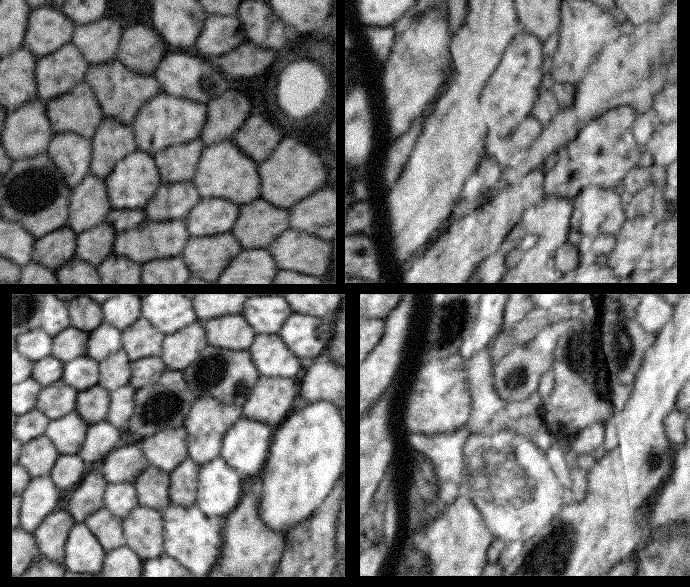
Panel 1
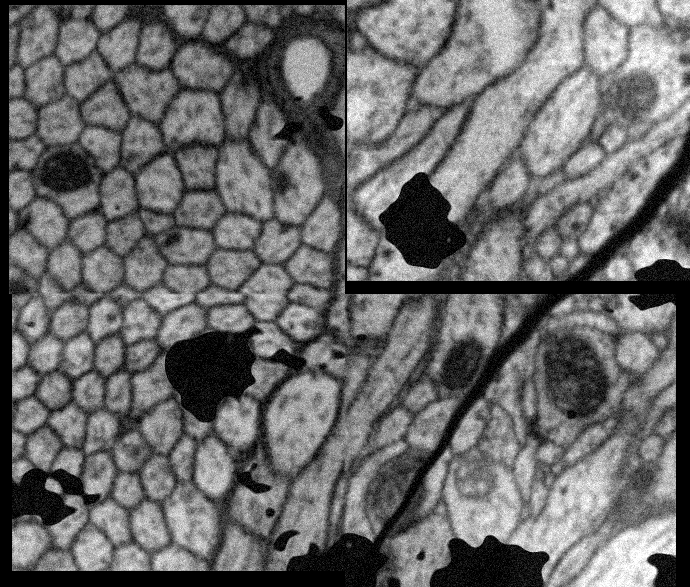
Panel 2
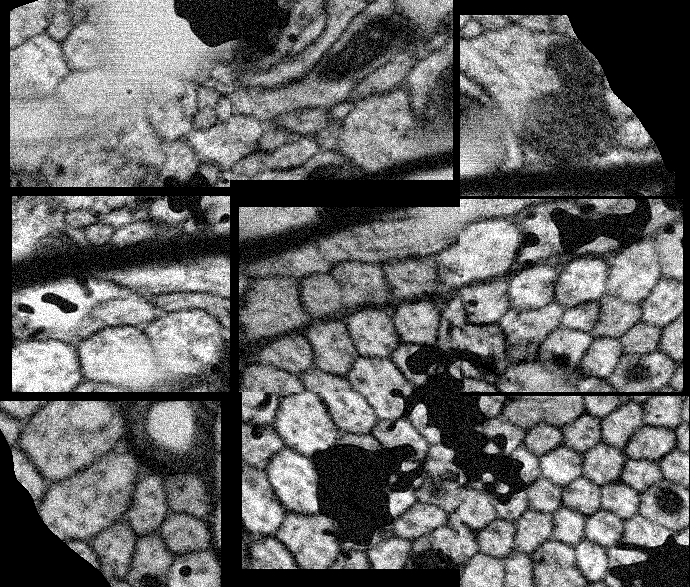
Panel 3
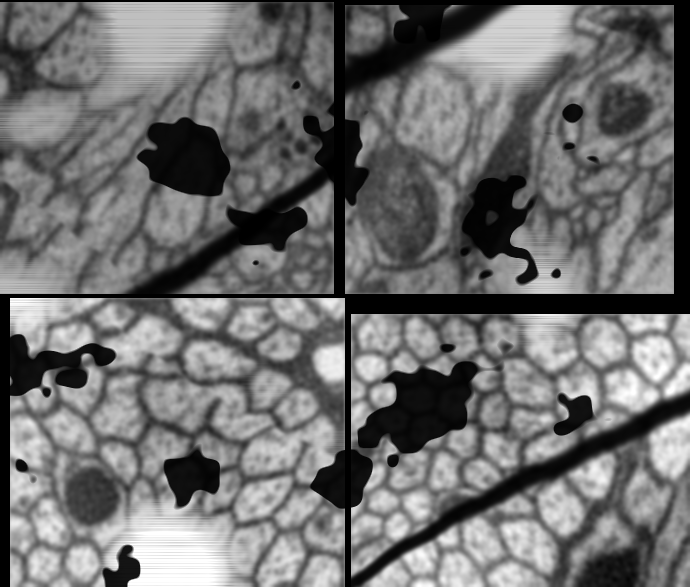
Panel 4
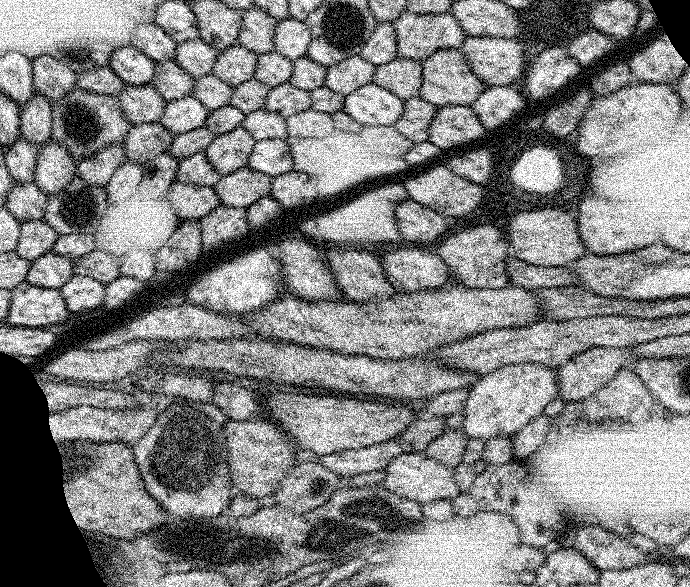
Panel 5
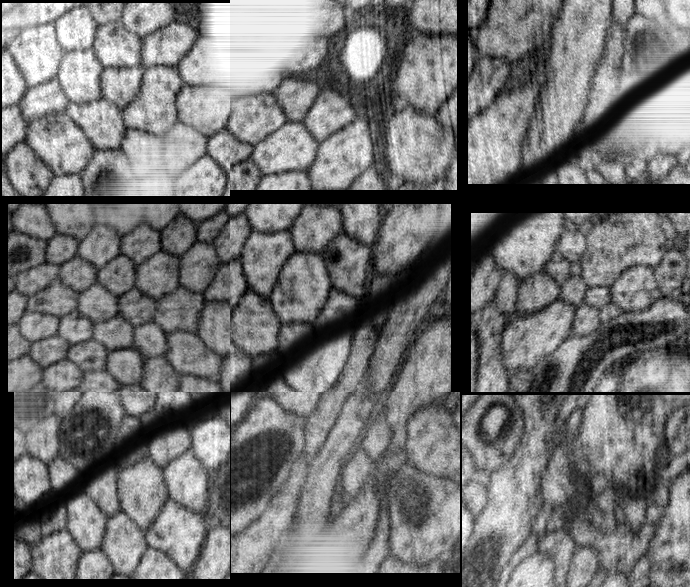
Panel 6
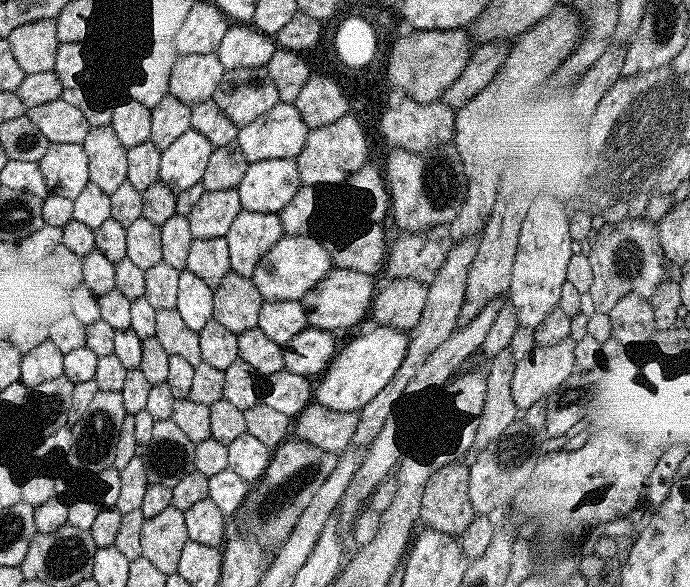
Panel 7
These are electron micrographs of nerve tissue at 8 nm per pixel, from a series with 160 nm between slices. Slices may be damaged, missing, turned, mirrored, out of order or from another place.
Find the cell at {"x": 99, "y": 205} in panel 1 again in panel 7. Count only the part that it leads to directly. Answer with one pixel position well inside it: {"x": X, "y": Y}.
{"x": 143, "y": 161}

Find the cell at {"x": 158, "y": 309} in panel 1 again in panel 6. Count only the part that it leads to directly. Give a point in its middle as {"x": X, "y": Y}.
{"x": 223, "y": 326}

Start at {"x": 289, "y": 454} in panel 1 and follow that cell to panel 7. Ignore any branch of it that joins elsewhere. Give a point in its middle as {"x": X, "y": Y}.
{"x": 359, "y": 373}

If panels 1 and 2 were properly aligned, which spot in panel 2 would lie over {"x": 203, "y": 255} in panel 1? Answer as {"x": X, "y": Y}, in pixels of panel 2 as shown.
{"x": 216, "y": 267}

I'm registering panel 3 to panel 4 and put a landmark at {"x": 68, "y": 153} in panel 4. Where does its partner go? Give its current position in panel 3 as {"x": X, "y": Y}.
{"x": 181, "y": 292}

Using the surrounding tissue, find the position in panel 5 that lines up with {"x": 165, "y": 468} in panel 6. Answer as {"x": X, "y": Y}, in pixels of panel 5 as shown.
{"x": 86, "y": 278}

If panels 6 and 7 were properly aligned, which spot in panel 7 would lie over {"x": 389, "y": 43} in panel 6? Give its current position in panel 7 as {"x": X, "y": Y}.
{"x": 365, "y": 44}

